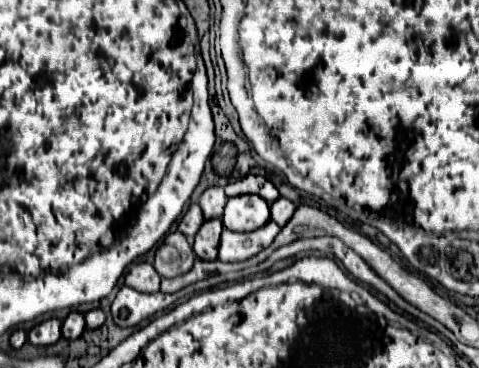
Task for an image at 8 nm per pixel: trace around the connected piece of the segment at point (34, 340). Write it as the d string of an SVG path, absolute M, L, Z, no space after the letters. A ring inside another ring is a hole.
M49 318L35 324L27 334L27 340L35 346L49 346L55 344L59 338L61 338L61 322L57 318Z

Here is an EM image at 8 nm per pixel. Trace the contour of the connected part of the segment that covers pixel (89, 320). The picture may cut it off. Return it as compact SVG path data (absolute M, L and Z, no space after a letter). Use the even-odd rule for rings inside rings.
M93 308L93 310L89 310L87 314L85 314L85 328L87 330L93 330L93 328L99 328L101 324L105 322L105 312L101 310L101 308Z

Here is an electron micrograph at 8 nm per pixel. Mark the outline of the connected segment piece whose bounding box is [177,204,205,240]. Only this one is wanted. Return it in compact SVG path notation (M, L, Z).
M191 204L189 210L185 212L185 216L181 218L177 228L179 228L181 234L185 234L189 240L193 240L193 236L199 232L203 222L205 222L205 218L203 218L203 212L201 212L199 204Z

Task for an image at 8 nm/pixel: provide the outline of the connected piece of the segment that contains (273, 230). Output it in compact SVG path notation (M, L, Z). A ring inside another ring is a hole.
M269 220L263 228L257 228L253 232L233 232L225 228L219 244L219 260L221 262L247 260L259 254L263 248L267 248L275 240L279 230L281 228L273 220Z

